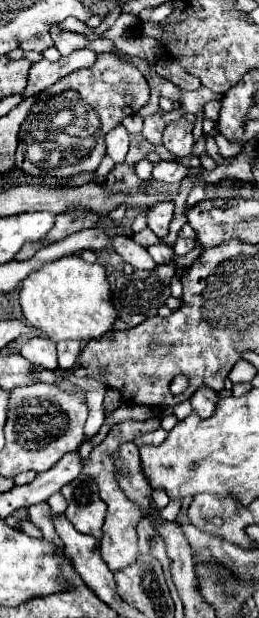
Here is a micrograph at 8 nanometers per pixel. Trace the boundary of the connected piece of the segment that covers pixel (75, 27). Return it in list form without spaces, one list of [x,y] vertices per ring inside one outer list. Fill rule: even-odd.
[[[66,18],[62,24],[58,24],[62,30],[70,30],[70,32],[82,32],[82,34],[92,34],[94,30],[88,28],[86,24],[82,24],[80,20],[76,18]]]

